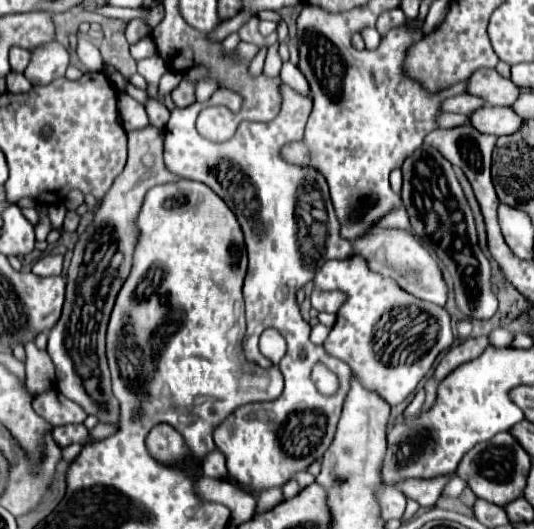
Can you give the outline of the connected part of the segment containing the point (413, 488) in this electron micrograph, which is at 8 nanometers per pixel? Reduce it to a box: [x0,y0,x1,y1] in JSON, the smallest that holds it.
[397,473,456,508]

